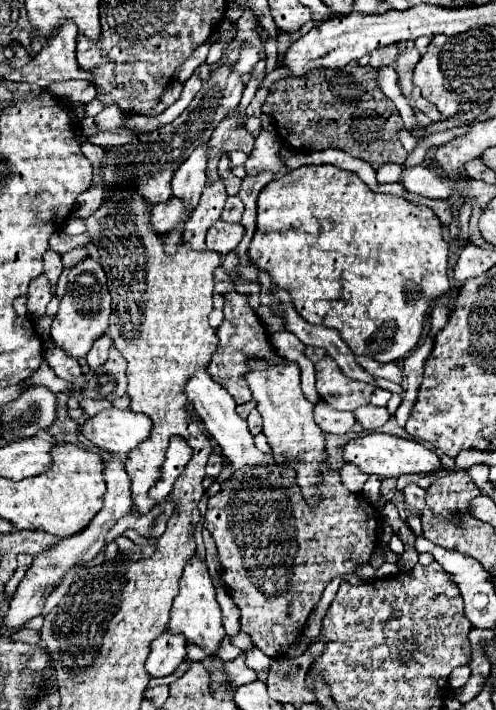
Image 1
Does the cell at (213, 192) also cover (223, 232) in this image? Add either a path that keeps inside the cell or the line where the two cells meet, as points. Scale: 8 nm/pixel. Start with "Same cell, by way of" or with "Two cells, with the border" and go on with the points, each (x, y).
Two cells, with the border (206, 248), (205, 240), (208, 229), (210, 229), (210, 227), (216, 221), (218, 221), (218, 219), (221, 218)

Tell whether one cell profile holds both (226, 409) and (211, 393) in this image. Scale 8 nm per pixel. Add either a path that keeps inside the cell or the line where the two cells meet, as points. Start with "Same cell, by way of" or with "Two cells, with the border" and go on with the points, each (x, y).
Same cell, by way of (226, 408)

